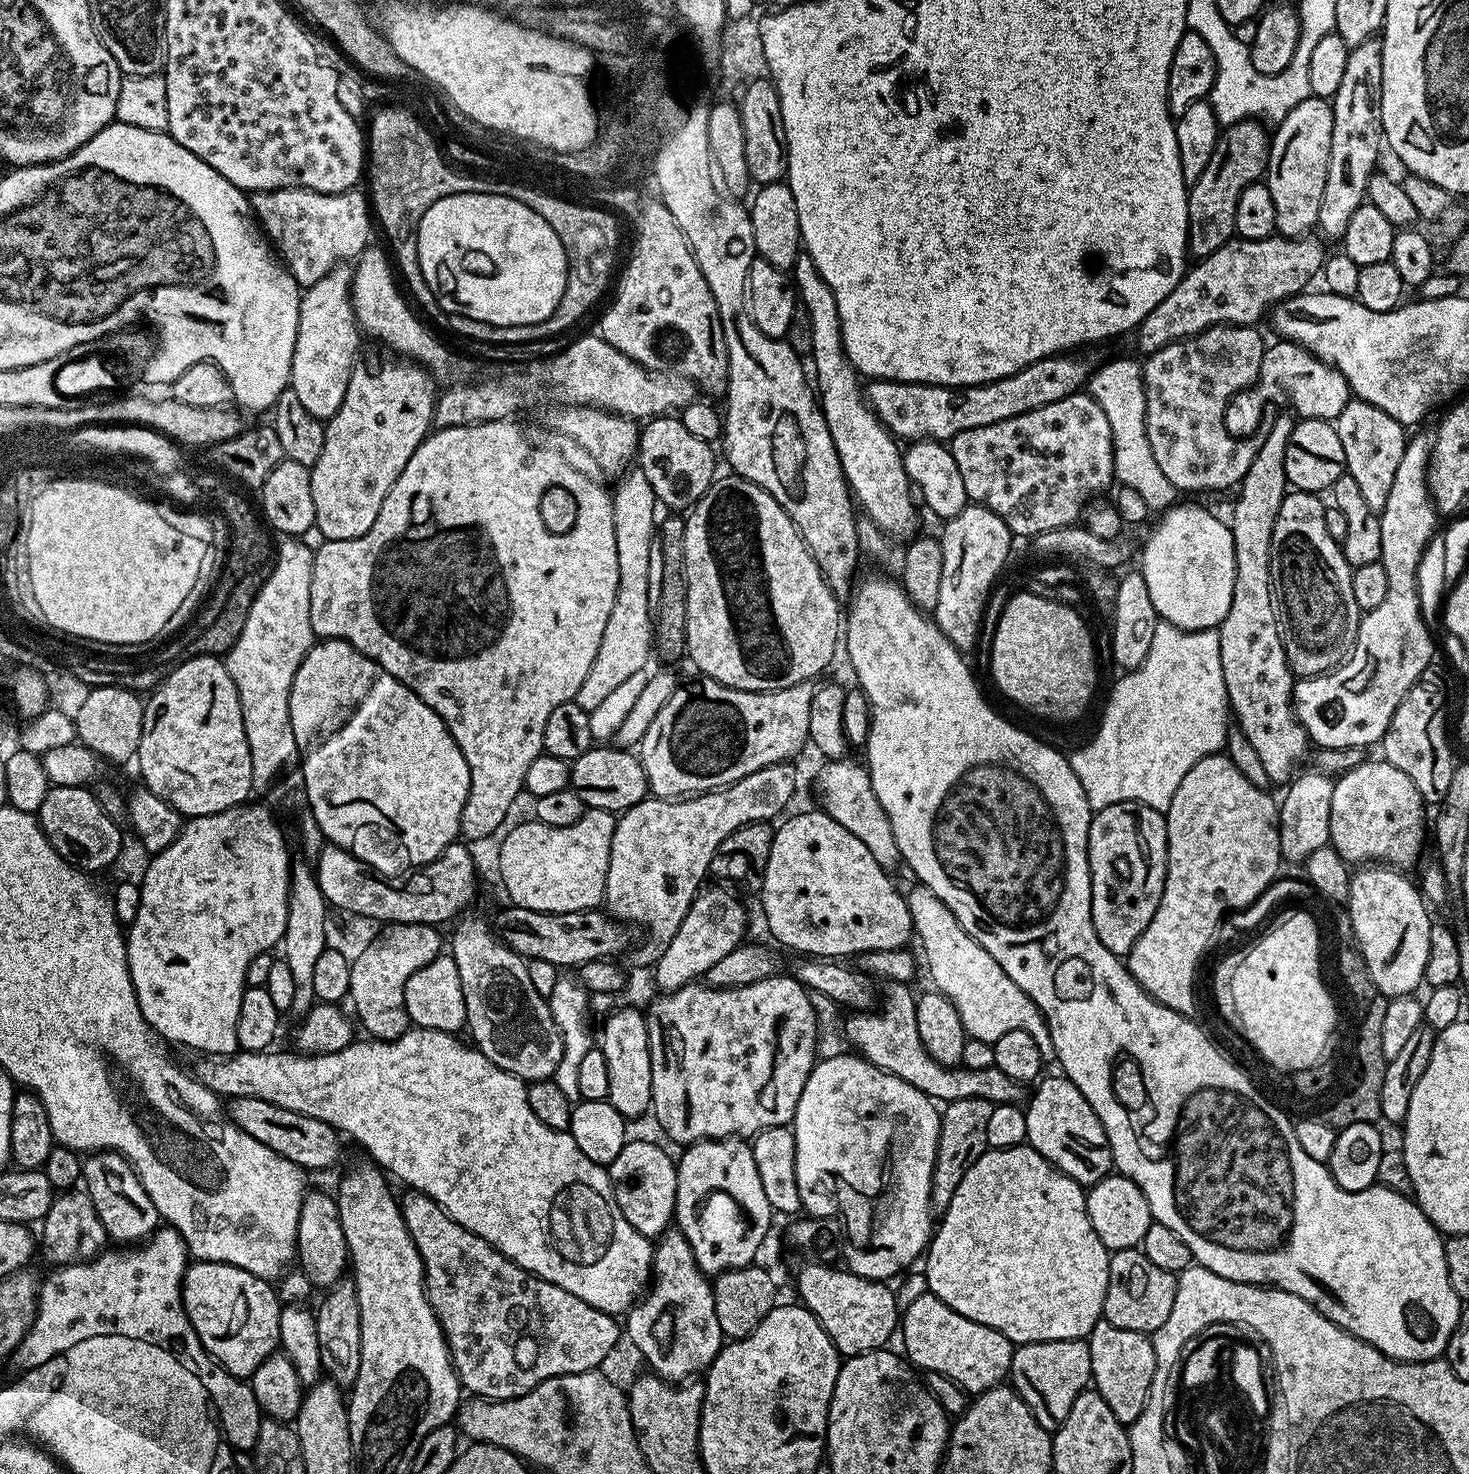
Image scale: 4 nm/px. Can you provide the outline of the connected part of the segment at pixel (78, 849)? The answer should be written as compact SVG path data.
M49 787L38 819L50 846L54 846L63 860L73 864L81 872L97 874L103 868L110 867L120 856L122 830L117 824L110 822L106 810L102 810L87 787Z

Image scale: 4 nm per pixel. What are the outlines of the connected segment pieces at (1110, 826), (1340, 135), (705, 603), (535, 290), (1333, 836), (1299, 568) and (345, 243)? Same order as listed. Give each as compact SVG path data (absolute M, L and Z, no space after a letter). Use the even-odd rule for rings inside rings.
M1118 802L1099 809L1088 827L1088 869L1092 875L1092 921L1094 930L1114 955L1124 958L1138 942L1142 930L1150 926L1154 910L1164 889L1164 875L1168 865L1168 822L1165 813L1138 802Z
M1373 38L1349 51L1342 83L1330 98L1334 114L1334 134L1330 134L1330 166L1326 170L1322 206L1316 219L1316 228L1325 241L1343 241L1346 226L1350 226L1350 217L1354 215L1354 210L1358 210L1367 201L1368 183L1377 171L1376 159L1380 156L1380 144L1382 148L1385 143L1381 98L1382 43Z
M735 474L721 475L713 480L712 484L706 490L704 497L698 503L693 504L690 511L687 513L684 525L686 526L686 538L684 539L684 577L686 578L686 649L687 659L692 659L692 664L697 668L701 677L709 680L716 680L719 684L725 684L728 688L737 688L743 692L773 692L774 690L782 690L786 686L794 686L795 684L803 684L805 682L815 681L815 676L831 662L836 656L836 644L842 640L842 604L838 599L832 587L824 580L824 575L820 572L818 562L814 562L814 558L810 554L810 550L804 545L804 540L800 537L800 531L794 526L794 522L786 514L786 510L782 506L778 506L778 502L766 490L762 490L762 486L758 486L754 482L744 480Z
M460 190L434 202L418 222L416 245L422 278L426 278L440 305L450 310L453 317L462 316L465 321L476 319L494 327L541 324L554 314L566 290L568 255L558 234L554 234L542 214L534 214L530 206L509 196Z
M1383 758L1365 759L1363 764L1354 766L1333 783L1330 798L1330 844L1349 865L1364 866L1375 862L1380 866L1391 866L1397 870L1409 870L1420 860L1420 851L1426 844L1426 805L1418 794L1418 786Z
M1289 491L1278 510L1270 546L1272 594L1280 622L1280 637L1288 664L1297 677L1321 676L1343 664L1352 647L1360 625L1362 609L1354 602L1352 568L1346 562L1339 543L1326 531L1325 501L1315 492Z
M283 188L251 193L252 215L301 289L314 286L314 282L326 278L330 270L345 262L355 261L369 247L368 235L372 228L374 232L374 220L370 215L369 197L361 192L318 194L305 188Z

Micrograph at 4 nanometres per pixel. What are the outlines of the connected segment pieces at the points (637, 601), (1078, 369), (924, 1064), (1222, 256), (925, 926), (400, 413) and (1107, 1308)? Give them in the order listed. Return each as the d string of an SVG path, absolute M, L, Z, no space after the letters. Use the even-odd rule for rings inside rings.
M638 466L629 469L612 494L614 510L615 545L618 553L618 594L610 619L606 622L602 642L599 643L594 663L579 687L576 704L588 712L590 734L593 741L604 742L615 737L617 730L626 722L626 714L638 702L638 694L646 690L646 682L654 678L658 668L647 664L652 656L652 630L654 618L648 606L648 559L650 542L656 537L658 501L653 487Z
M1057 354L1047 356L1022 370L1018 374L1010 374L1006 378L998 378L989 384L975 384L965 388L951 388L941 384L919 384L918 382L902 382L901 380L873 380L866 384L866 399L872 413L888 427L893 436L904 442L917 440L938 440L950 442L962 430L978 430L978 426L994 426L994 422L1006 422L1006 418L1014 418L1018 414L1026 414L1030 410L1038 410L1042 406L1050 406L1050 402L1058 402L1067 396L1073 396L1087 385L1093 371L1076 354Z
M885 983L884 1001L880 1004L877 1012L873 1010L860 1010L843 1021L844 1039L849 1045L852 1044L857 1053L863 1056L874 1066L878 1066L884 1072L889 1072L892 1076L902 1078L902 1082L906 1082L910 1086L914 1086L917 1092L923 1092L925 1097L931 1098L936 1102L951 1102L953 1100L961 1100L962 1098L986 1098L986 1102L990 1102L993 1106L998 1104L1015 1104L1023 1101L1026 1096L1025 1085L1014 1082L1014 1078L1006 1078L1006 1074L1002 1074L1002 1070L998 1070L994 1066L991 1068L983 1068L982 1070L970 1070L963 1066L954 1068L944 1068L938 1062L934 1062L934 1058L930 1058L930 1054L926 1054L926 1046L922 1046L922 1038L918 1038L918 1022L916 1021L916 1002L917 997L912 996L911 987L908 984Z
M1273 234L1261 240L1227 240L1214 254L1203 257L1193 268L1191 265L1178 286L1146 314L1134 332L1137 346L1144 354L1151 354L1175 340L1186 340L1219 324L1255 325L1264 308L1266 312L1291 296L1300 295L1315 276L1317 279L1321 275L1325 245L1312 238L1308 234L1299 238Z
M923 886L907 889L906 899L912 931L915 939L920 939L920 948L924 951L924 960L928 963L928 976L932 979L931 987L941 992L958 1010L958 1018L962 1018L965 1032L973 1040L981 1040L993 1045L1002 1034L1010 1034L1010 1030L1026 1030L1038 1050L1042 1050L1042 1058L1046 1062L1055 1061L1054 1042L1050 1038L1048 1022L1032 999L1012 981L1010 974L986 954L986 950L950 914L946 902L934 894L934 890Z
M388 350L361 355L350 374L350 386L346 386L346 398L338 406L338 414L326 421L324 445L318 462L310 469L312 493L314 494L315 531L321 532L325 540L349 540L358 538L374 526L386 494L394 486L398 474L410 462L410 454L429 435L433 427L432 415L436 409L438 384L427 368L409 362Z
M1139 1247L1121 1248L1113 1251L1108 1258L1108 1285L1104 1299L1103 1319L1114 1326L1122 1326L1122 1330L1151 1334L1158 1330L1158 1326L1162 1326L1162 1322L1166 1322L1171 1308L1174 1307L1175 1293L1176 1276L1173 1273L1162 1270L1162 1266L1154 1266L1154 1262L1150 1262L1150 1258L1146 1258Z

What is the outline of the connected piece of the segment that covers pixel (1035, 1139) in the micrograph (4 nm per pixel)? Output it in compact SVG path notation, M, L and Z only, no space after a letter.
M1063 1074L1047 1076L1035 1085L1036 1093L1026 1104L1027 1143L1048 1159L1052 1167L1074 1178L1074 1182L1082 1186L1096 1184L1114 1168L1106 1130L1090 1102L1086 1102L1082 1090L1078 1090L1072 1080Z

